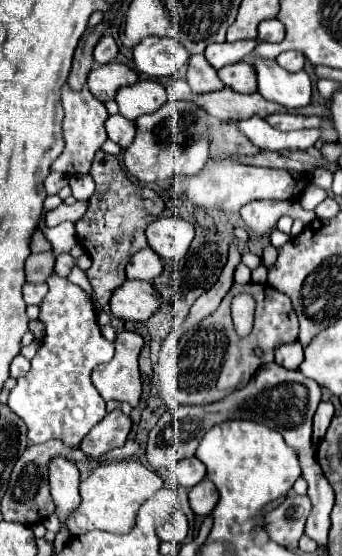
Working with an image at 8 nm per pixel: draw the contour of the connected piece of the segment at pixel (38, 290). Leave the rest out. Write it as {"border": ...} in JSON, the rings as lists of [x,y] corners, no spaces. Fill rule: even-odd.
{"border":[[[25,283],[23,285],[23,299],[25,299],[27,305],[39,305],[39,301],[43,301],[45,293],[47,293],[47,285],[45,283],[39,283],[39,285]]]}

